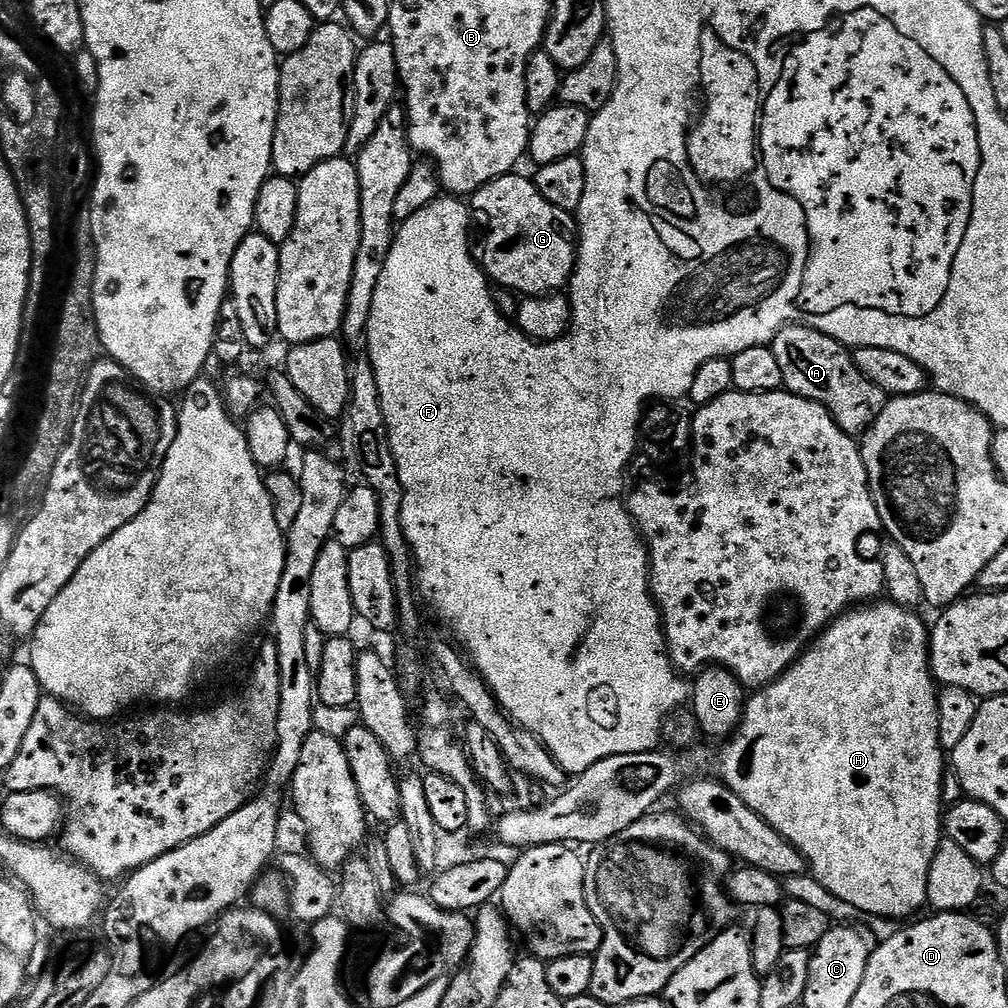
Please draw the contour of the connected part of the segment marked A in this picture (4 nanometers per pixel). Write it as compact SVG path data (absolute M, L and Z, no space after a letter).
M789 324L771 342L774 358L782 366L784 388L807 400L821 404L834 418L843 432L856 438L868 431L868 427L882 414L886 397L878 386L865 378L862 370L854 366L851 351L834 338L804 324Z

